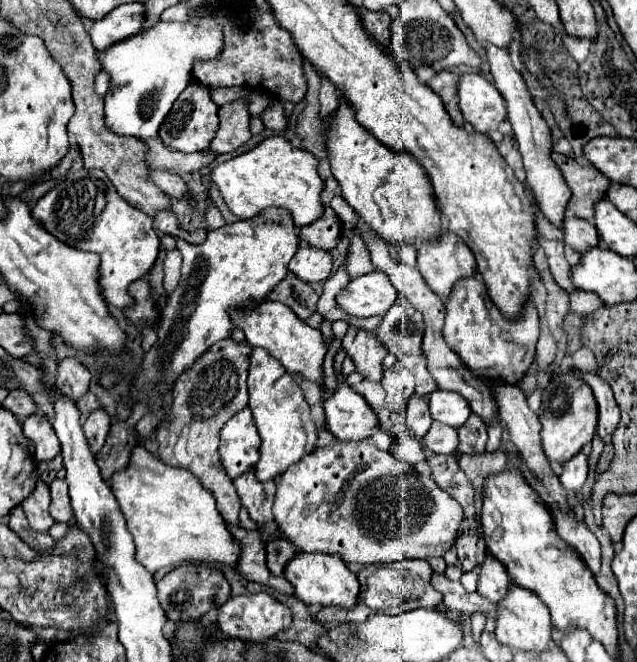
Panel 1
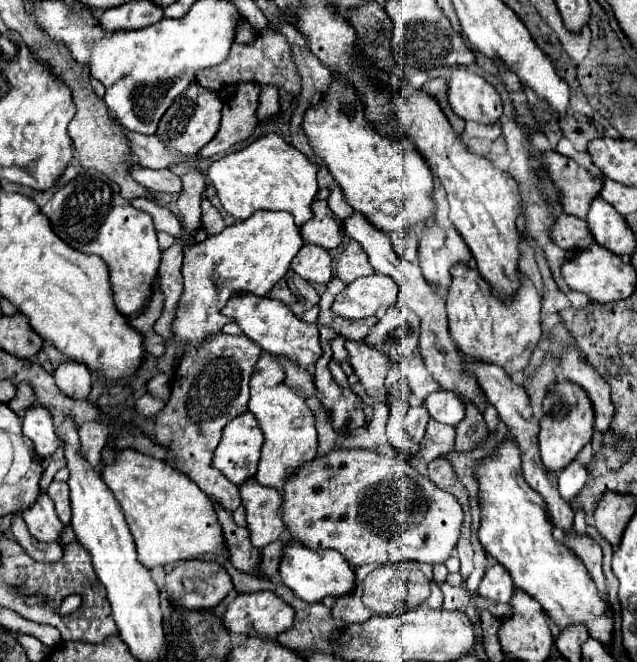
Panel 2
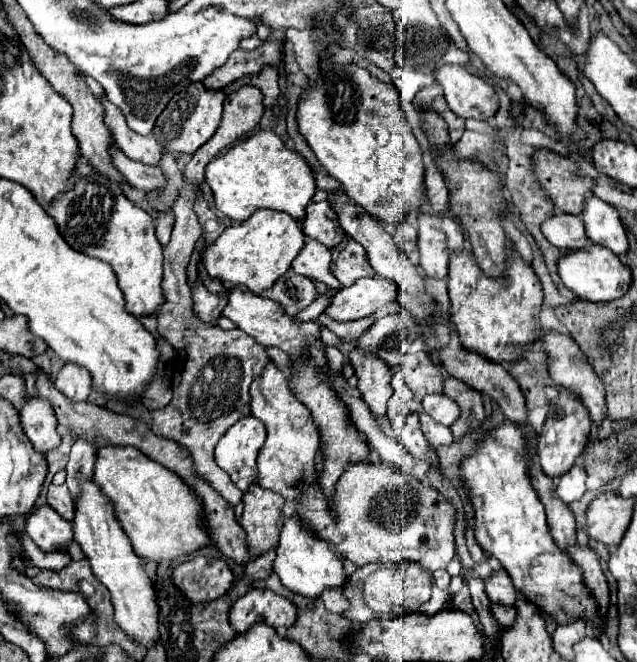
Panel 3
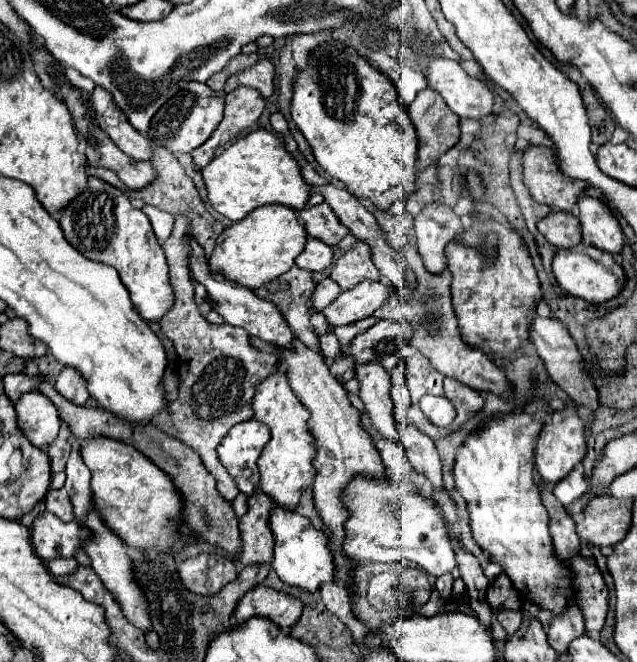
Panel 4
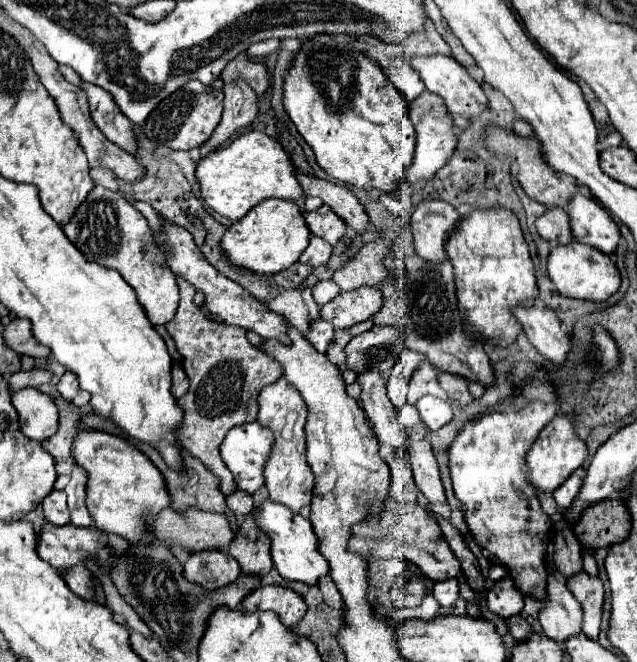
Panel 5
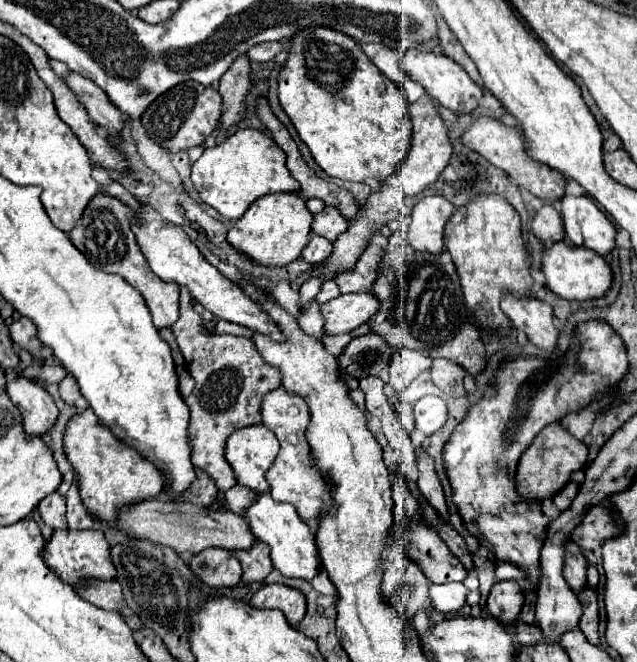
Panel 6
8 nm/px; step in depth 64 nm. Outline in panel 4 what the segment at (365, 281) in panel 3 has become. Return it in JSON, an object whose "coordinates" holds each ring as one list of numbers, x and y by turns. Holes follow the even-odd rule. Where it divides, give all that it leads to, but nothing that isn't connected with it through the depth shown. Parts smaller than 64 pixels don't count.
{"coordinates":[[366,280,356,288,340,292,340,296,332,304,328,304,322,314,326,316,330,328,354,324,372,316,386,302,392,290,392,286,384,286,382,282]]}

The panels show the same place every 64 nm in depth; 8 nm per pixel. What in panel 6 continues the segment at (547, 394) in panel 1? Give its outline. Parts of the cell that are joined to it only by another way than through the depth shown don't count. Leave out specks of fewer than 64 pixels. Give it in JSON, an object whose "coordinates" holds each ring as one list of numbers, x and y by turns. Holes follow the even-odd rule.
{"coordinates":[[550,424,548,428,544,428,544,432,536,436,532,446,520,458,516,472,518,494,534,502,554,498,560,492,560,488,564,488,564,484,570,482,570,474,586,466,586,458,588,458,588,448,584,446,584,442,570,436,566,430,560,428,560,424]]}

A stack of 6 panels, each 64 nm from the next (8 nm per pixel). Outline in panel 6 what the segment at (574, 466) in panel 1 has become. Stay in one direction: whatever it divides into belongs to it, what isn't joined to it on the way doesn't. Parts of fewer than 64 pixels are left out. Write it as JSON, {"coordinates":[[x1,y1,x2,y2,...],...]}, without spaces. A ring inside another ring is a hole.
{"coordinates":[[568,482,568,484,554,496,556,508,558,508,560,512,566,510,566,508,572,504,572,500,576,498,576,494,578,494,578,484,576,484,576,482]]}

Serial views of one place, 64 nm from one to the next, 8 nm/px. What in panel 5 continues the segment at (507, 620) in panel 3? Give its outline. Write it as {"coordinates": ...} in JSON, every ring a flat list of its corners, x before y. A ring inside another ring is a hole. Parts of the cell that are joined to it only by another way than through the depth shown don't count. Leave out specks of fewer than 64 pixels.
{"coordinates":[[518,614,518,616,512,616,512,620,508,620,508,622,510,622,510,632,512,632,512,636,516,638,516,642,528,640,530,634,534,632,532,624,530,624,526,618,522,618,520,614]]}

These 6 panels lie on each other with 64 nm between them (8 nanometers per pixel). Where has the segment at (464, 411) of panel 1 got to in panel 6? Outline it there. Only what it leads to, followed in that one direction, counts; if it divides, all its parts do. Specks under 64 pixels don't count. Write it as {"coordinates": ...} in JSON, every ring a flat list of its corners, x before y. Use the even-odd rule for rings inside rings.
{"coordinates":[[424,396,414,404,416,430,422,432,424,436,430,436,436,430,440,430,446,418,448,418,446,402,438,396]]}

